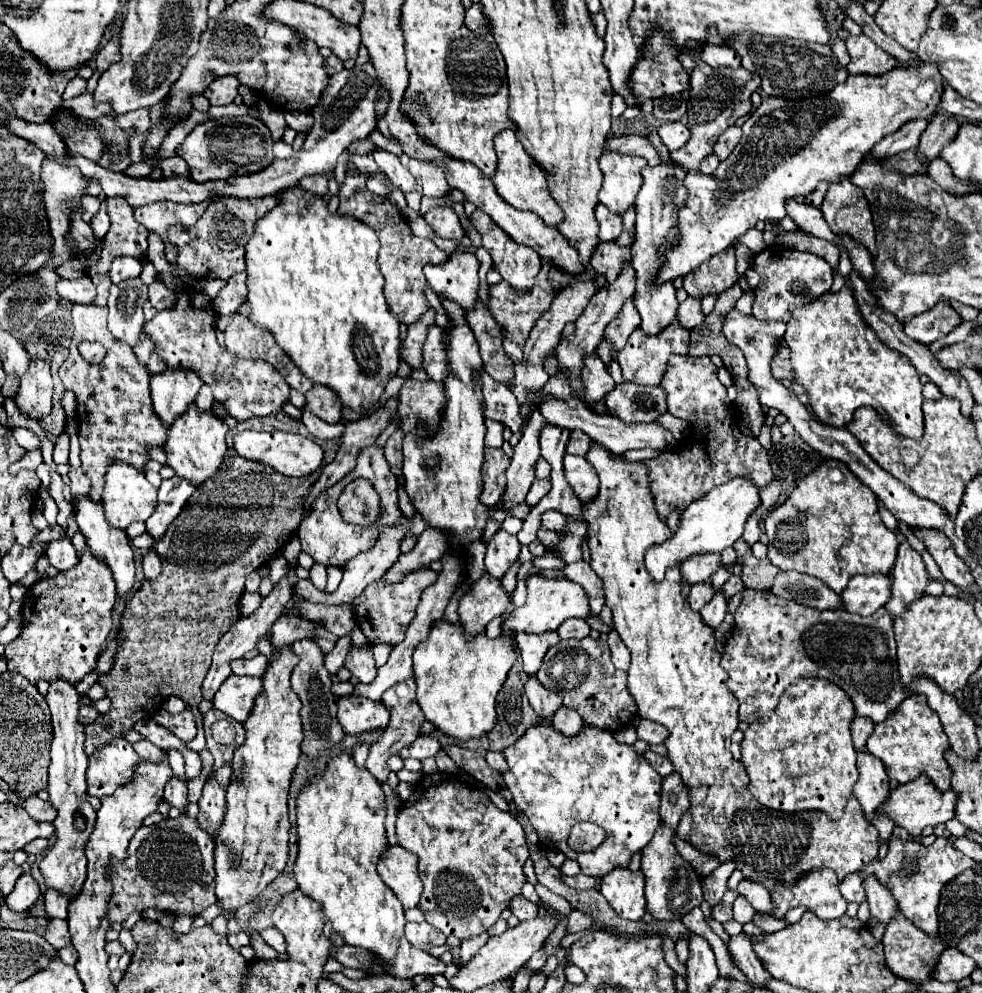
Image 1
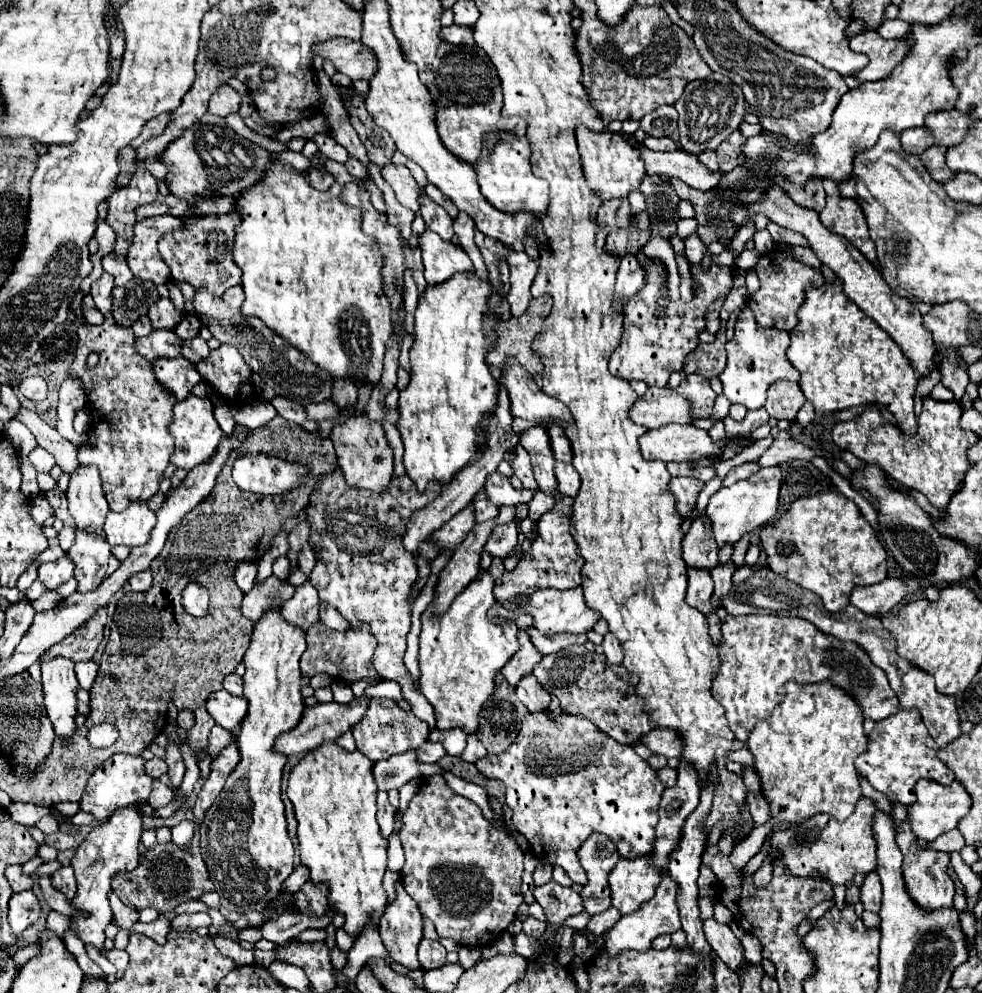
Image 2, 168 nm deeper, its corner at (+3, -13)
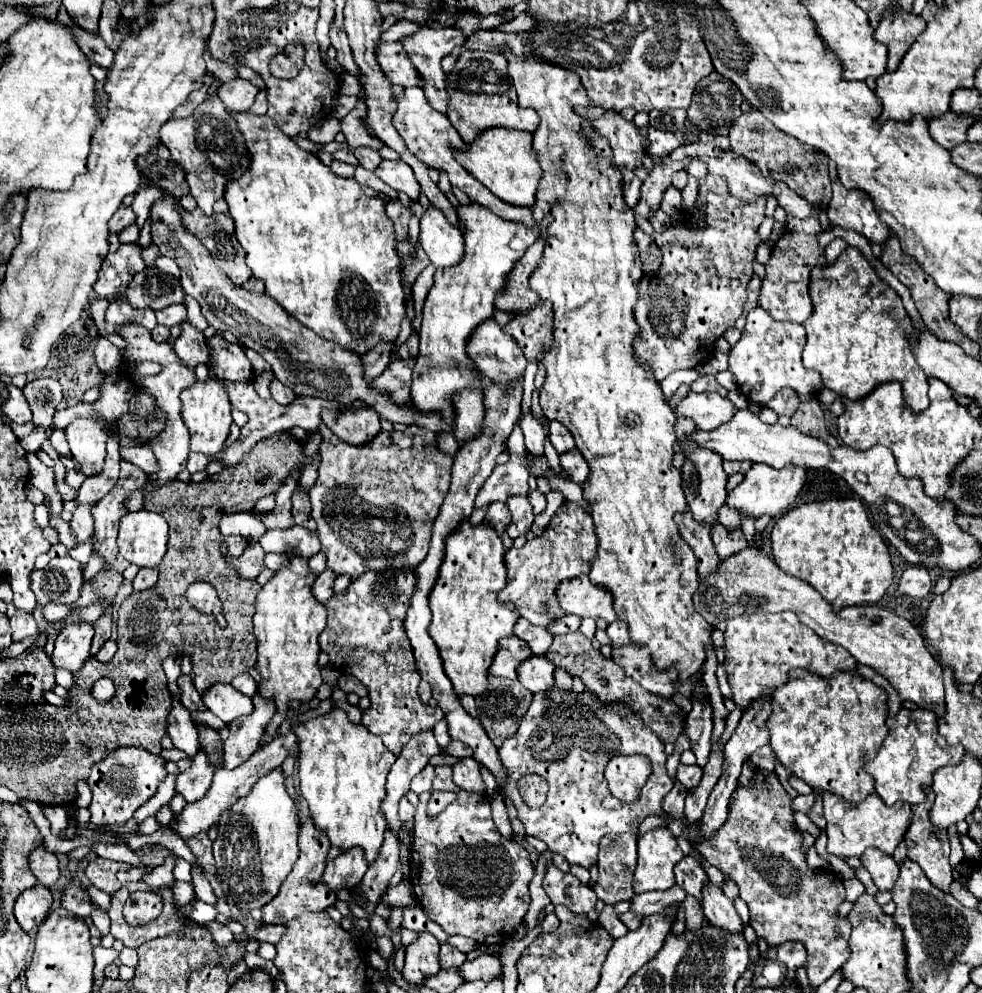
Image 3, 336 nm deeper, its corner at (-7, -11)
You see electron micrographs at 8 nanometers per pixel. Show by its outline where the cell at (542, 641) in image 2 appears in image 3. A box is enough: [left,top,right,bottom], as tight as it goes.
[512,620,552,656]

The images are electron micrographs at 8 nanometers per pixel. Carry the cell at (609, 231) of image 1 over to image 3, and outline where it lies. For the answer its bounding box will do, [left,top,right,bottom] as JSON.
[624,168,642,206]

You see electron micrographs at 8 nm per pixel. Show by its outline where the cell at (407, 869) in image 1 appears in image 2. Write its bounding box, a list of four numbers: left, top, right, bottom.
[378,880,422,970]

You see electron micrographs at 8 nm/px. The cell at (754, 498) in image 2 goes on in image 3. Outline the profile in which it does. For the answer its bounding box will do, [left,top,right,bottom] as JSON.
[726,464,806,518]

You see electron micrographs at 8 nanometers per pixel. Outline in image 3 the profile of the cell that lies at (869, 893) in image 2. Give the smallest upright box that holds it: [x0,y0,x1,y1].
[860,848,900,892]

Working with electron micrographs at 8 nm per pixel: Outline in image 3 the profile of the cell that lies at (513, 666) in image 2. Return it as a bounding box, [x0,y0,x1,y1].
[488,636,532,678]

